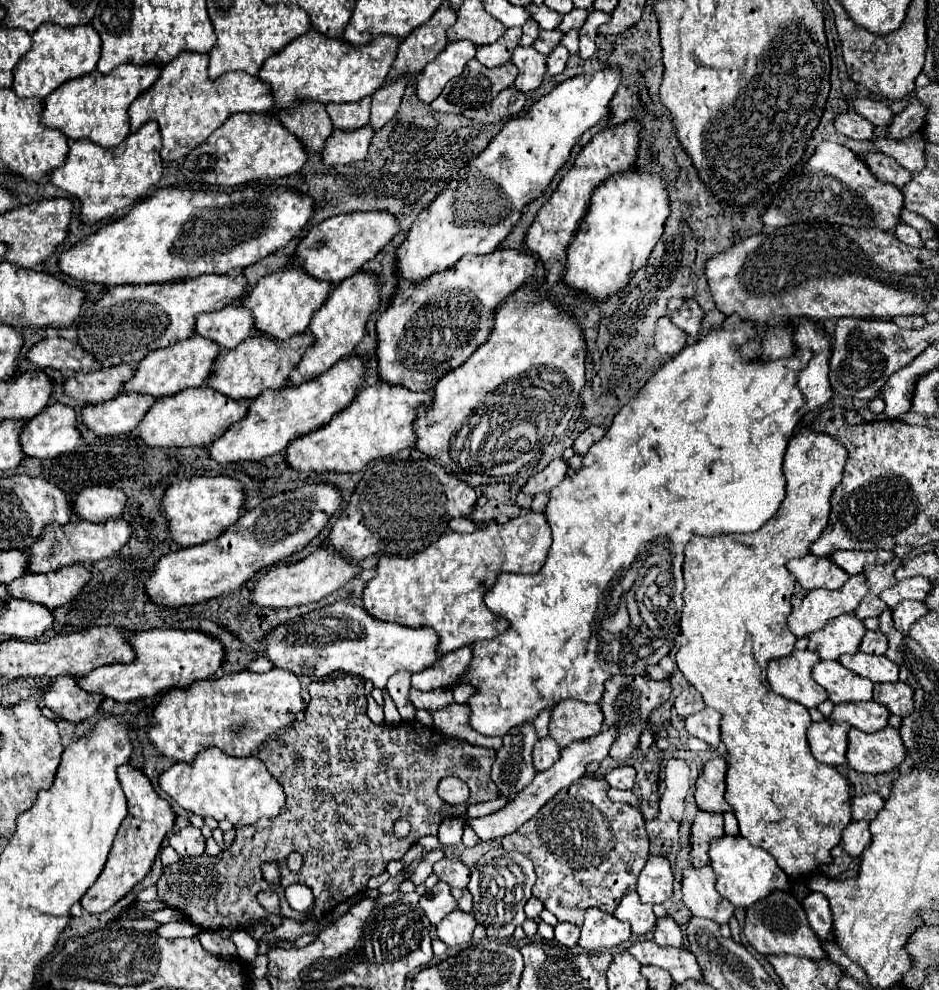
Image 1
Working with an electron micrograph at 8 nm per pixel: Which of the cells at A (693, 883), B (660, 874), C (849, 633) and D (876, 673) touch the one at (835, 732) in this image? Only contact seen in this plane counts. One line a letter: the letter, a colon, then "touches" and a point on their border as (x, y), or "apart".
A: apart
B: apart
C: apart
D: apart

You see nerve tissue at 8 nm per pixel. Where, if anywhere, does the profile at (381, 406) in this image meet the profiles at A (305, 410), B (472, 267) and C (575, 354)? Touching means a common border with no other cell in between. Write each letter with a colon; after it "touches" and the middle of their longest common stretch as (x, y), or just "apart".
A: touches (323, 424)
B: touches (405, 387)
C: touches (415, 416)

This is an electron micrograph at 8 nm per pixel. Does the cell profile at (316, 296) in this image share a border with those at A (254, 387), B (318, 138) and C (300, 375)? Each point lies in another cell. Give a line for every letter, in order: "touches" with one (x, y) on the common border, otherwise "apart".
A: touches (279, 338)
B: apart
C: touches (317, 310)

